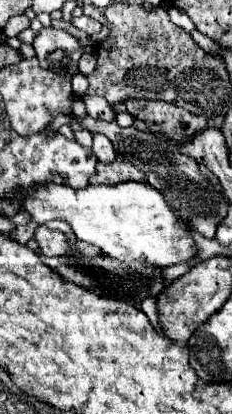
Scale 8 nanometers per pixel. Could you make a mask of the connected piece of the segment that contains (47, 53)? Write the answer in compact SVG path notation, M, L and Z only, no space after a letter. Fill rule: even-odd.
M53 27L41 29L33 41L33 49L43 69L49 69L61 75L79 73L77 61L83 55L83 45L67 31L59 31Z

